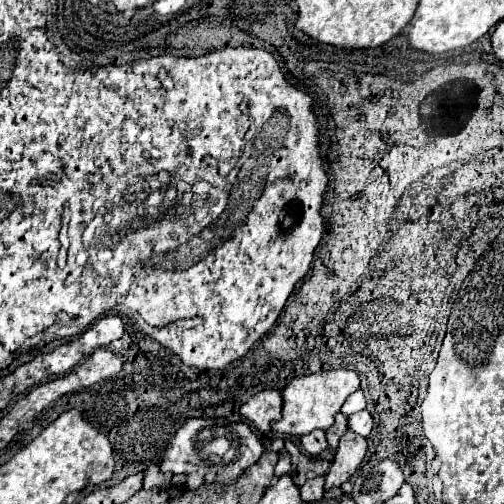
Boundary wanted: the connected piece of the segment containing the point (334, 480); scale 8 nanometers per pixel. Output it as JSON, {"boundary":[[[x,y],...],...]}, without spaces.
{"boundary":[[[347,431],[341,439],[339,439],[339,447],[337,447],[337,457],[333,459],[333,465],[327,473],[325,479],[325,489],[333,491],[339,489],[345,481],[351,479],[351,475],[359,469],[361,461],[367,455],[367,447],[369,447],[369,439],[355,435],[351,431]]]}

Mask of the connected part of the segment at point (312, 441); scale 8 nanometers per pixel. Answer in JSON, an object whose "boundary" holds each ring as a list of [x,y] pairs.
{"boundary":[[[317,429],[313,433],[307,433],[301,437],[301,445],[305,449],[305,453],[309,455],[319,455],[321,451],[327,449],[327,439],[325,439],[325,431]]]}

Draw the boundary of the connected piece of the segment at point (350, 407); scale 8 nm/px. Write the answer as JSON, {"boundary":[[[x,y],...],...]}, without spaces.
{"boundary":[[[359,389],[359,391],[355,391],[355,393],[353,393],[345,403],[343,403],[341,413],[343,413],[343,415],[351,415],[351,413],[357,413],[357,411],[365,409],[365,405],[367,405],[365,395],[363,395],[363,391]]]}

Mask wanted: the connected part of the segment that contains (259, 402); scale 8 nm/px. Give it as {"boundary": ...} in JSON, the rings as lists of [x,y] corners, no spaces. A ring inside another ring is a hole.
{"boundary":[[[263,389],[259,393],[255,393],[253,397],[249,397],[239,413],[241,417],[245,417],[247,421],[251,421],[261,433],[269,433],[271,431],[271,421],[277,421],[281,417],[281,391],[277,389]]]}

